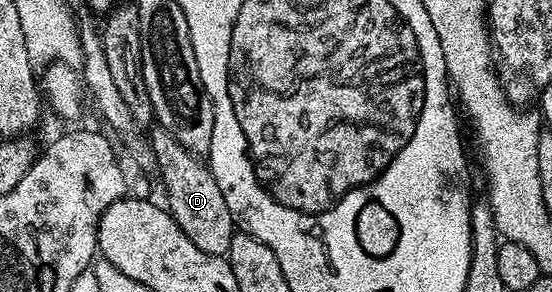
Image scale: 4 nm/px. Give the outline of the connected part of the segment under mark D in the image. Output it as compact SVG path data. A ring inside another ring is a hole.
M155 126L150 133L148 144L155 155L155 168L166 182L164 203L168 208L169 218L180 225L180 229L188 237L188 241L196 245L196 249L226 257L236 232L236 220L228 209L228 201L224 201L224 193L220 193L220 185L216 185L216 177L209 166L199 156L184 149L184 145L180 145L180 141L172 137L172 133L160 126Z

